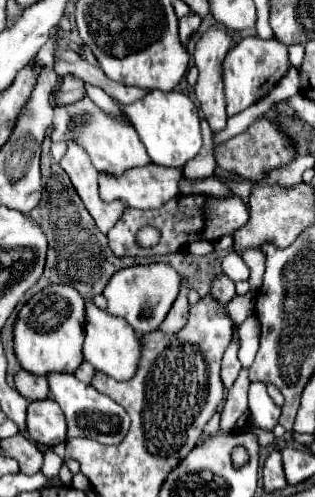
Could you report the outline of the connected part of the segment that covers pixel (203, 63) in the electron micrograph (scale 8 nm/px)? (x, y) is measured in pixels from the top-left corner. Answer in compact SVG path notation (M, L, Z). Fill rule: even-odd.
M217 27L207 29L207 33L201 35L193 59L199 69L199 79L195 83L195 97L205 113L205 119L209 121L213 131L221 131L227 123L225 113L225 93L223 93L223 81L221 81L221 63L229 51L233 41L229 35Z

